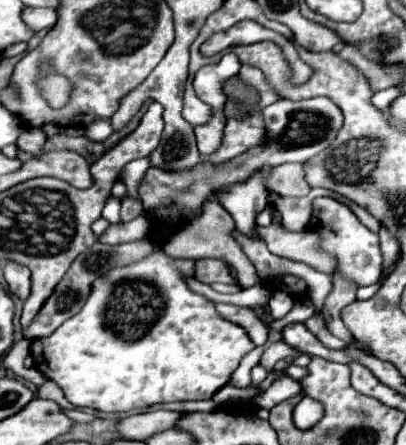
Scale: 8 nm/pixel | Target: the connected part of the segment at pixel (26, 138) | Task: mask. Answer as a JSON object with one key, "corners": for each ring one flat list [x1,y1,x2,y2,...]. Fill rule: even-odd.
{"corners":[[23,129,23,133,17,139,17,149,25,151,29,155,39,155,43,151,43,143,45,143,45,133,43,129]]}

